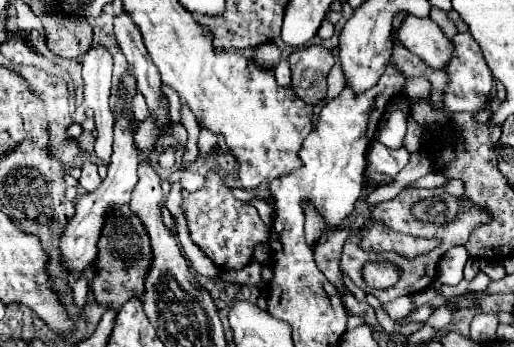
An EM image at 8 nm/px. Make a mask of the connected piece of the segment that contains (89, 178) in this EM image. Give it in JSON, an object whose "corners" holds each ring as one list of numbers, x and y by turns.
{"corners":[[85,162,83,164,83,172,81,172,81,178,79,178,79,184,83,186,83,190,87,192,93,192,97,190,97,186,101,184,101,178,97,174,97,166,93,162]]}

